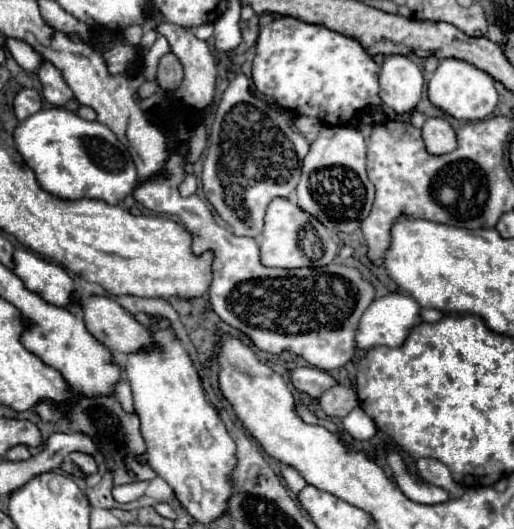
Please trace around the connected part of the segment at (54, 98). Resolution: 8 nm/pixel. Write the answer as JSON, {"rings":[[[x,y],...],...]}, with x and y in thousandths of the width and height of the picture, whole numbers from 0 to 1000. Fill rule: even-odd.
{"rings":[[[82,117],[82,125],[74,129],[74,151],[82,159],[82,178],[97,197],[128,204],[128,208],[152,204],[152,193],[140,170],[128,163],[117,132],[109,132],[97,117]]]}

